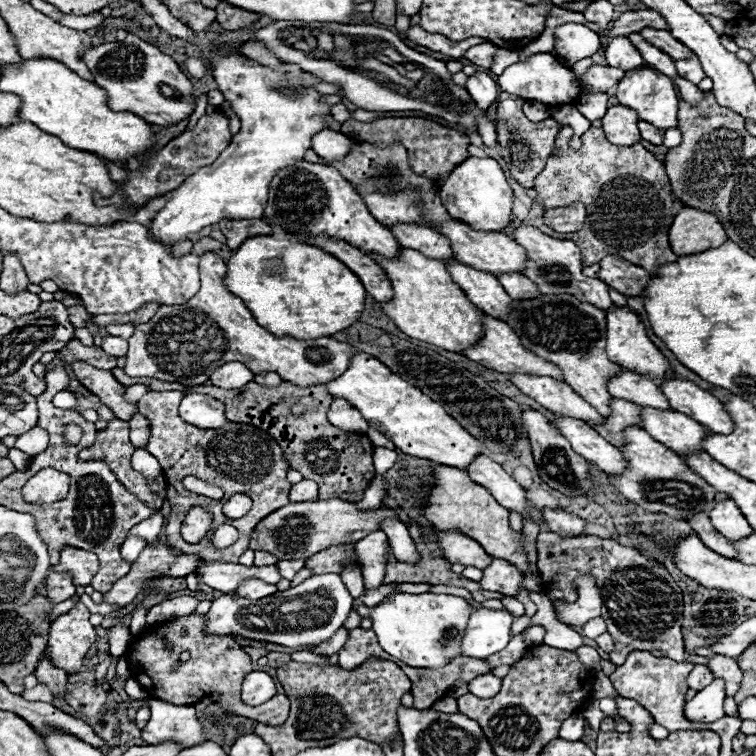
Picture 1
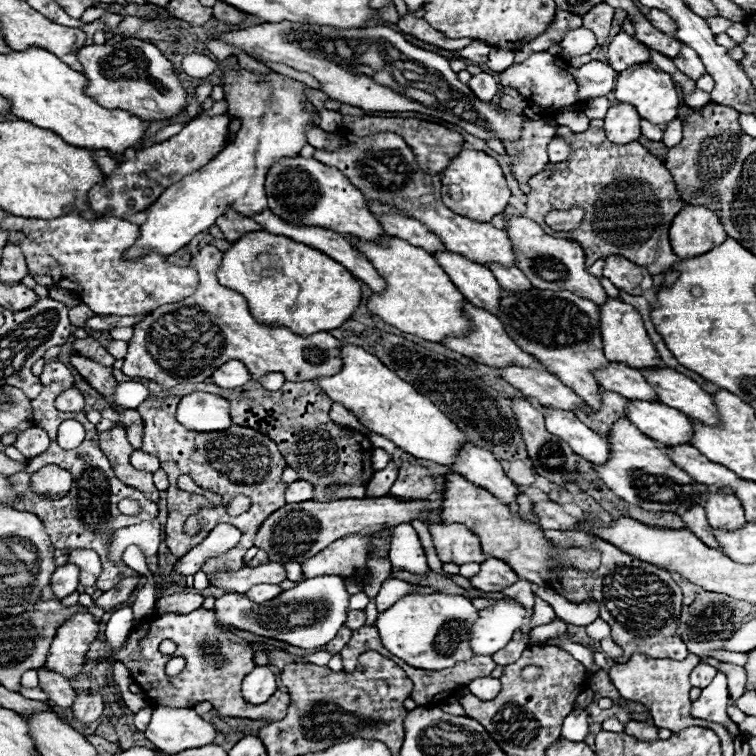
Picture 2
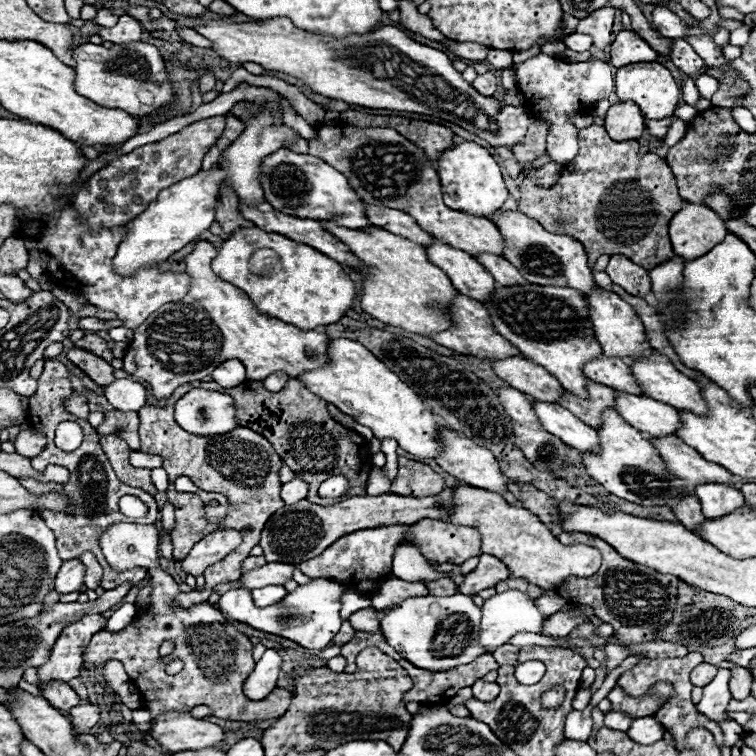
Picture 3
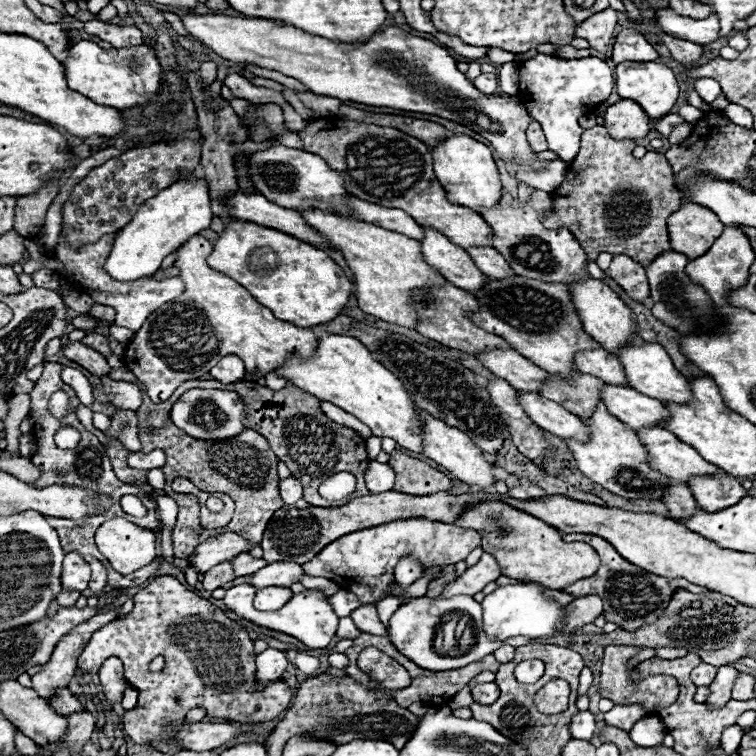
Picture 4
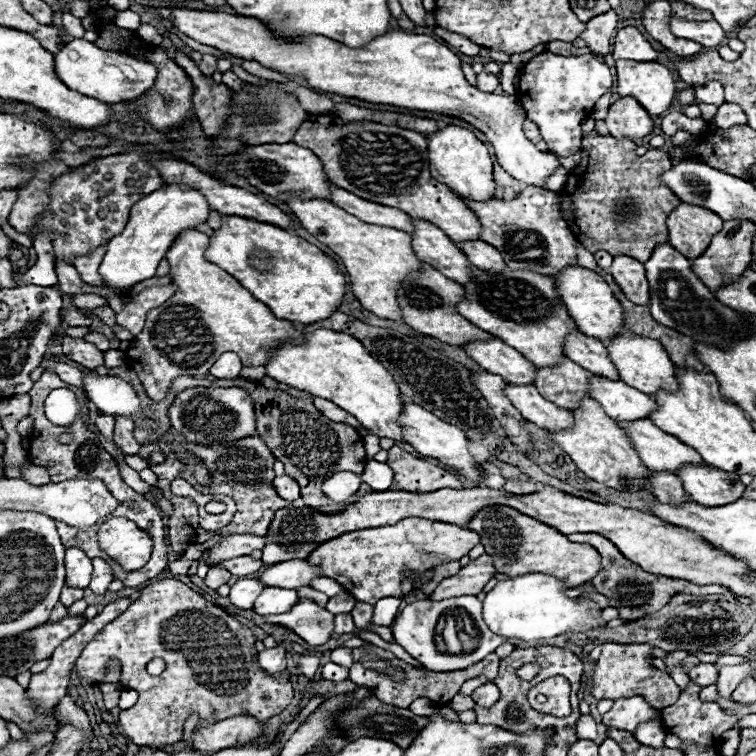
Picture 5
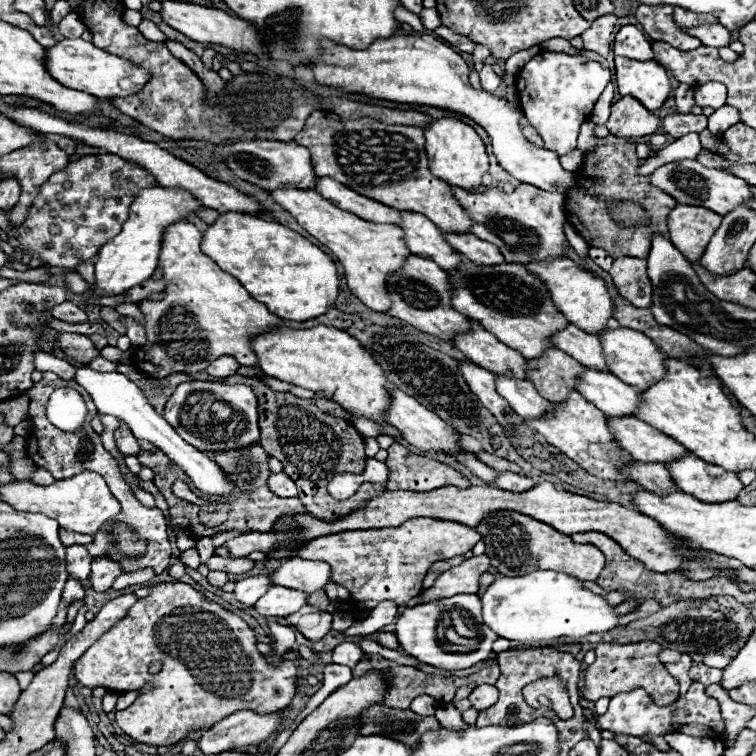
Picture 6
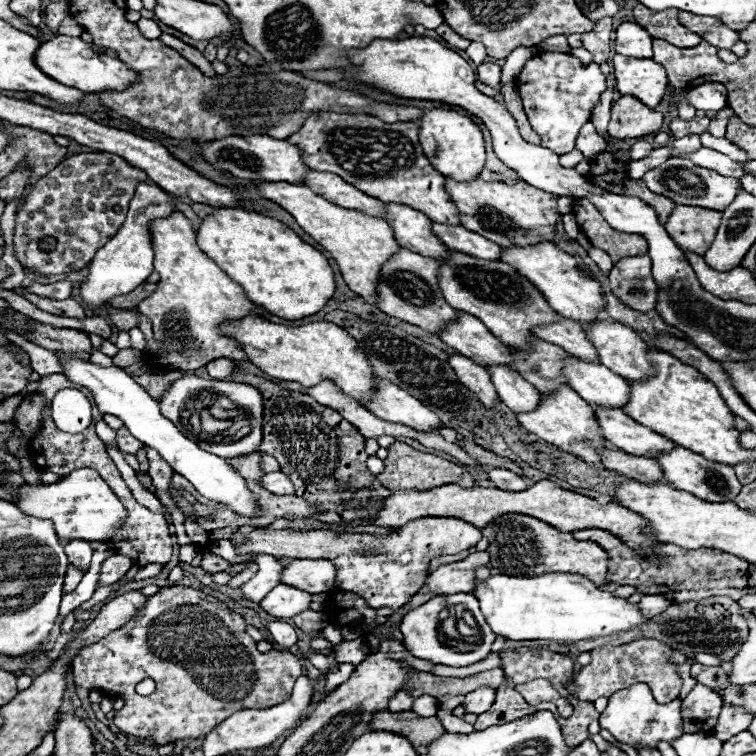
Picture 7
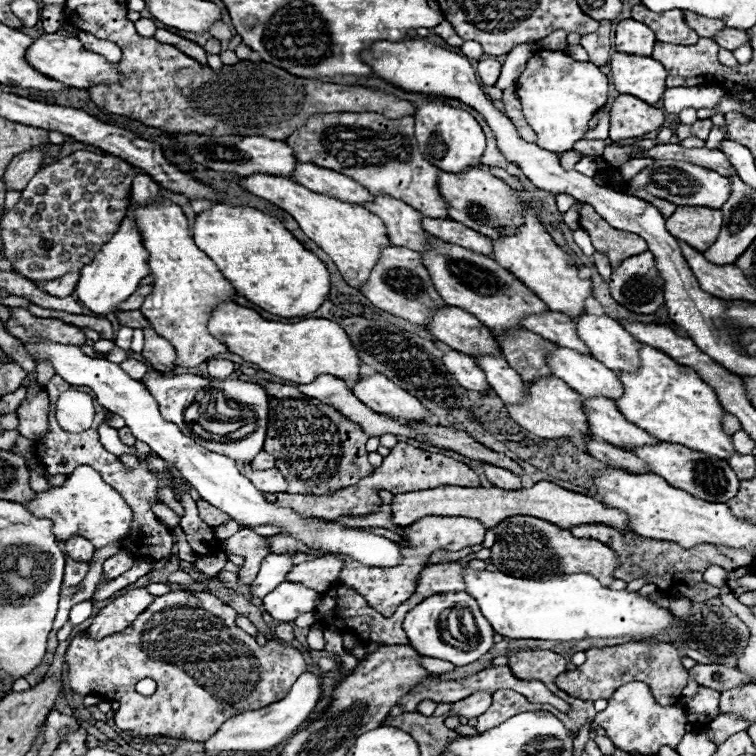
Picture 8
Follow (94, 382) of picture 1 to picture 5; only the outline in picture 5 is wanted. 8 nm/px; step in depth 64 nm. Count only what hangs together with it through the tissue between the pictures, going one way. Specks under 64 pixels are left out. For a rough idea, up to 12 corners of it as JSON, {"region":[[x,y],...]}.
{"region":[[62,338],[62,352],[94,370],[104,354],[84,338]]}

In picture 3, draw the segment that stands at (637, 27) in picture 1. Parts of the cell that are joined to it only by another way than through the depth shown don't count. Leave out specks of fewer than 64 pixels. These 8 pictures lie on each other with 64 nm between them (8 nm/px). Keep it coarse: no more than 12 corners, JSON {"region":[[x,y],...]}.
{"region":[[666,6],[652,12],[656,30],[666,38],[684,38],[686,20]]}

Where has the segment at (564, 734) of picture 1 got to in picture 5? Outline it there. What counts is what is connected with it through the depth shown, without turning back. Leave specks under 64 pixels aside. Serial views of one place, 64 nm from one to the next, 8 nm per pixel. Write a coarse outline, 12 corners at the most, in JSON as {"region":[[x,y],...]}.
{"region":[[580,716],[578,736],[596,740],[596,722],[592,716]]}

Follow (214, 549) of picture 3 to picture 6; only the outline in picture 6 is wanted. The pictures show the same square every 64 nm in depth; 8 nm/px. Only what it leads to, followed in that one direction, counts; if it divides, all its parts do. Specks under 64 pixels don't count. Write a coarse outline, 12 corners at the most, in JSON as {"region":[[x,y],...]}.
{"region":[[246,532],[224,546],[242,558],[254,550],[274,552],[276,532]]}

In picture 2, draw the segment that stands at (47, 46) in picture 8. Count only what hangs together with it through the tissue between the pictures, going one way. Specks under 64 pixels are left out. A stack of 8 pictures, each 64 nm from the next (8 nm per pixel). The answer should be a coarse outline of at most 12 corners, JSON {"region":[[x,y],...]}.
{"region":[[126,38],[78,50],[104,108],[166,120],[186,108],[172,64]]}

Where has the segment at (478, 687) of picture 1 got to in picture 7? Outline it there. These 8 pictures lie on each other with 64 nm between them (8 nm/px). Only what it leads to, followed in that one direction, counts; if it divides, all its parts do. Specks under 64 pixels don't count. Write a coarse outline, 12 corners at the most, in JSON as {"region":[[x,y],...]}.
{"region":[[478,688],[464,698],[468,714],[482,714],[494,704],[494,688]]}

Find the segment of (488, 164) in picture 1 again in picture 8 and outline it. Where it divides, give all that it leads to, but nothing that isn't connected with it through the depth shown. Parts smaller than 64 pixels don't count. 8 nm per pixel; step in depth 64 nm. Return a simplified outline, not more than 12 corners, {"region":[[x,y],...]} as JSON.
{"region":[[440,100],[416,108],[422,156],[444,172],[476,166],[484,132]]}

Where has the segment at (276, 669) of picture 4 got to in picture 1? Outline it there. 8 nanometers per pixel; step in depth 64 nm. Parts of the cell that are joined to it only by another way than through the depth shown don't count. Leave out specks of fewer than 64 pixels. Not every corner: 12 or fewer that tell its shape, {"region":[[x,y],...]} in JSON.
{"region":[[254,670],[244,678],[242,700],[264,704],[276,694],[268,672]]}

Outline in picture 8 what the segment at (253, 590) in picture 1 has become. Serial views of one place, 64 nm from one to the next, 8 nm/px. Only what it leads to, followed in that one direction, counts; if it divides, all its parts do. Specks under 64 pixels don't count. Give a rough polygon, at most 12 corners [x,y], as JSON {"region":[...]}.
{"region":[[282,582],[264,596],[278,622],[312,612],[318,592]]}

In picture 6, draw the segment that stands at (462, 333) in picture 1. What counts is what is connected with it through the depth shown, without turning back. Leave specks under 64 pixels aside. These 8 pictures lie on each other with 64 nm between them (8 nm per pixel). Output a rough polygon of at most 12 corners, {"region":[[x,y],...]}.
{"region":[[314,190],[268,194],[328,246],[348,288],[386,312],[386,276],[410,254],[396,224],[340,210]]}

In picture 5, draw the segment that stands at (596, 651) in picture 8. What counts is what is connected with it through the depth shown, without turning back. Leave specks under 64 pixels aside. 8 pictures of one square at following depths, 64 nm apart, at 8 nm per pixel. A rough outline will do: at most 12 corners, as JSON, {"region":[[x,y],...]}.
{"region":[[602,644],[596,700],[646,696],[666,708],[680,696],[652,666],[650,644]]}

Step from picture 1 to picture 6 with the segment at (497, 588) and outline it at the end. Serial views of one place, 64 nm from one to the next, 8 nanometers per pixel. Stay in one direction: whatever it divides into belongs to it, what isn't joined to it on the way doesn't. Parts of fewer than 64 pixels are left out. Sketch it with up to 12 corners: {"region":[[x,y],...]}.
{"region":[[486,554],[442,572],[420,602],[476,594],[478,578],[490,570]]}

